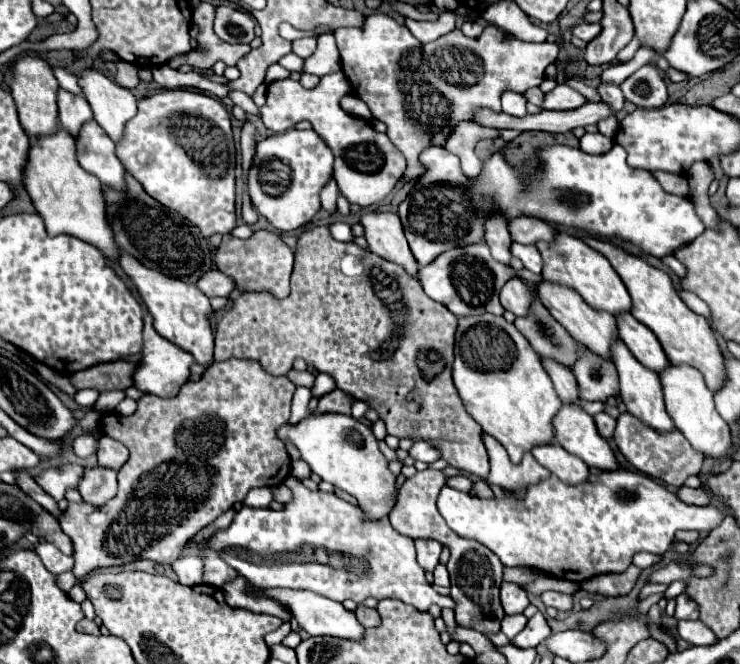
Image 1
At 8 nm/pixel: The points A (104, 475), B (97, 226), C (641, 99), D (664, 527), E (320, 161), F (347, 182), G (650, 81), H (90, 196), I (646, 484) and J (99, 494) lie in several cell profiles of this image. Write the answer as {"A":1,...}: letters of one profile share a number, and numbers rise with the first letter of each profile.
{"A":1,"B":2,"C":3,"D":4,"E":5,"F":6,"G":3,"H":2,"I":4,"J":1}

